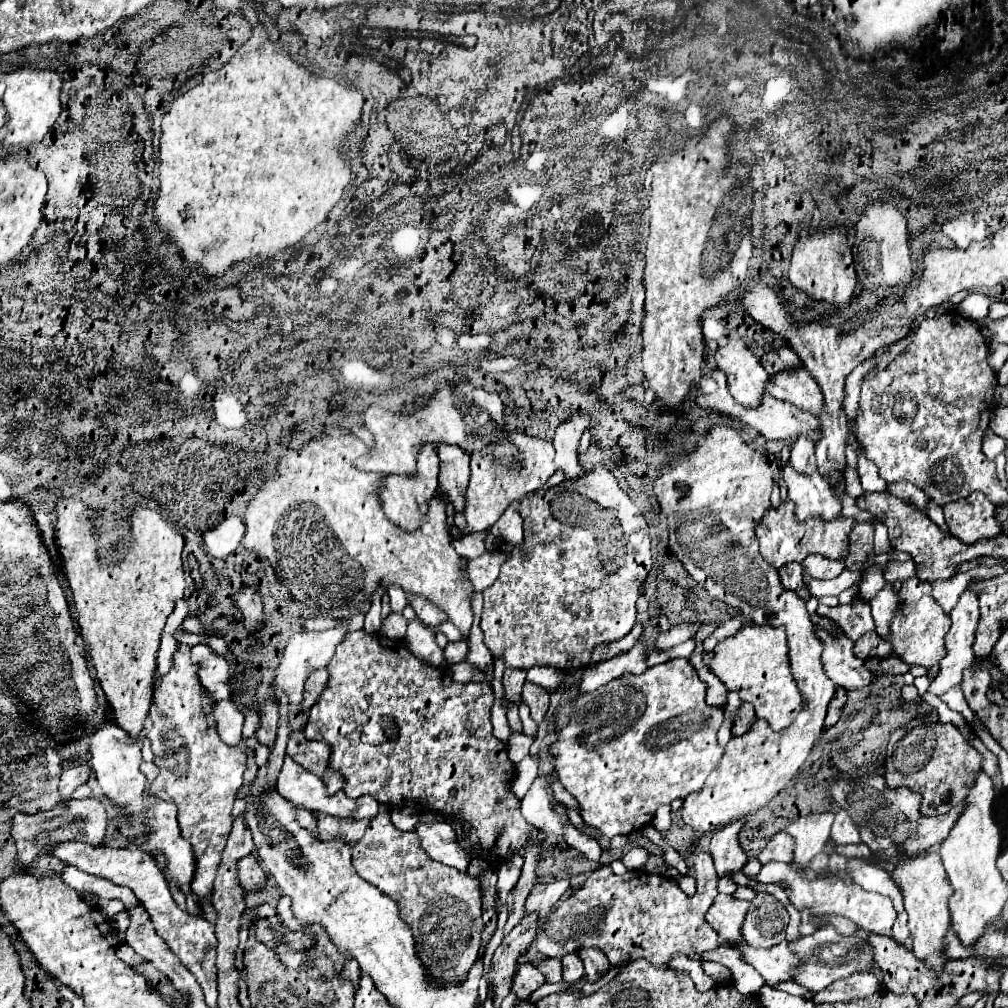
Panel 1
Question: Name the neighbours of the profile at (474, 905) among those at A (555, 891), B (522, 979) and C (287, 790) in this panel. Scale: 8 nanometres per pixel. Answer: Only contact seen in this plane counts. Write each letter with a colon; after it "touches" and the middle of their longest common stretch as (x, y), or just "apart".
A: apart
B: apart
C: touches (377, 813)

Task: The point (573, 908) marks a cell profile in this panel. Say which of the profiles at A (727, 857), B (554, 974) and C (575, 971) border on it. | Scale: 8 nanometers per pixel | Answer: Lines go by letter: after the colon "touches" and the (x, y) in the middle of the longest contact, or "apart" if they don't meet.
A: touches (713, 865)
B: touches (553, 957)
C: touches (569, 953)

